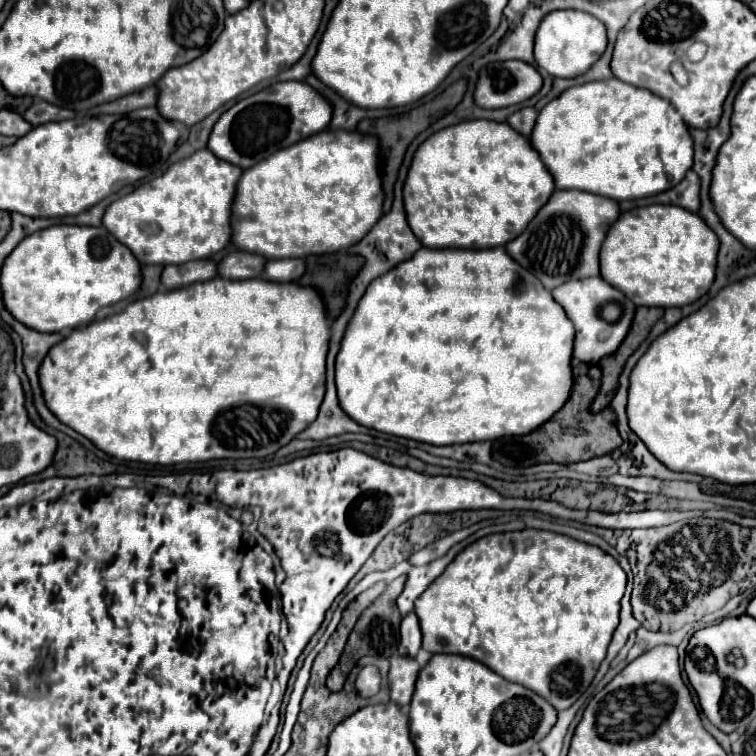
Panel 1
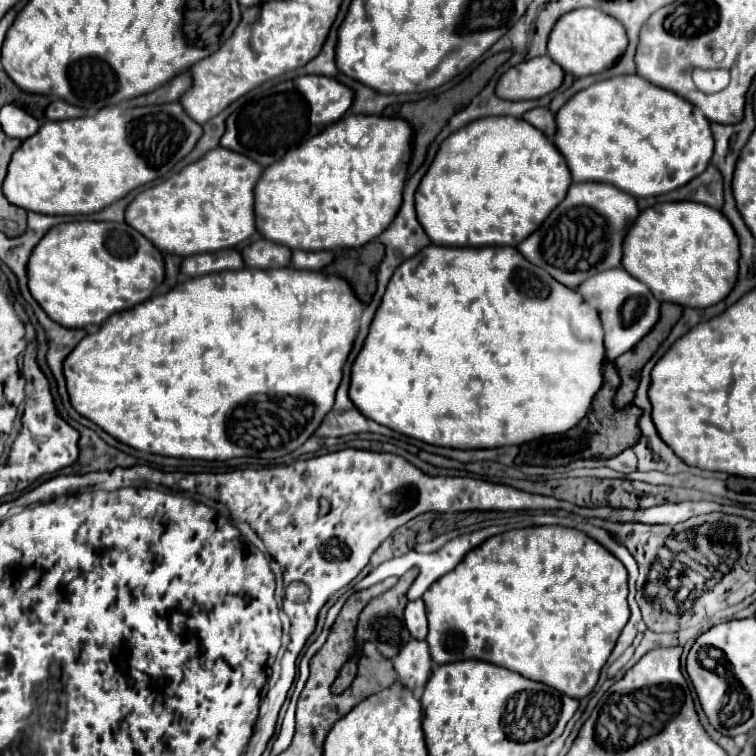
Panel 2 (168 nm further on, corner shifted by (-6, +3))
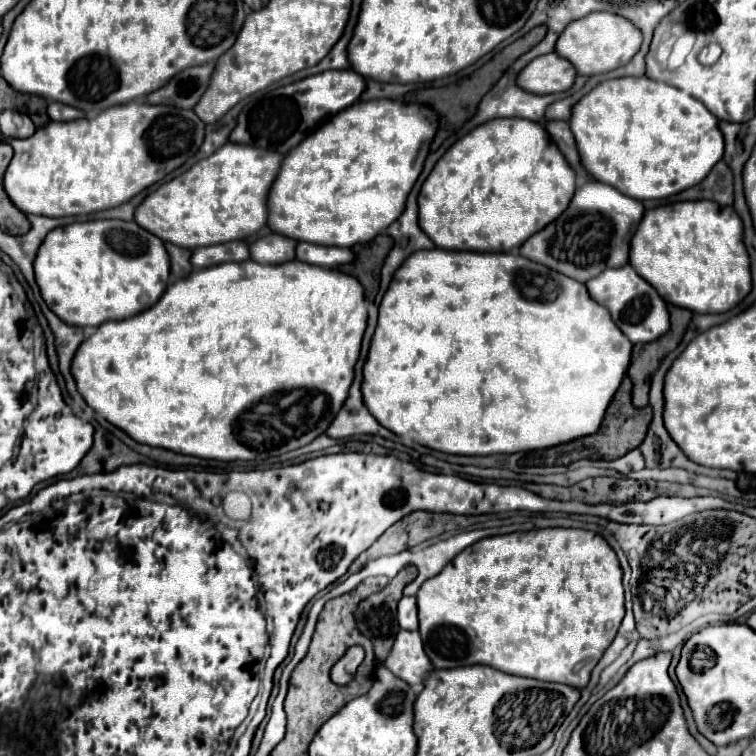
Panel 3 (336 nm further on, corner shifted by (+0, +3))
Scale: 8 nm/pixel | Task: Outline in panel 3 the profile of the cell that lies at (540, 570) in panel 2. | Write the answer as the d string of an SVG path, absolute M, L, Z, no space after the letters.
M541 528L541 530L529 530L529 532L513 532L503 536L491 536L475 542L473 546L465 548L461 554L457 554L437 576L429 578L417 592L417 606L419 606L419 634L423 638L425 654L429 656L431 664L435 668L457 668L457 666L471 666L471 664L483 664L491 666L495 670L501 670L505 674L517 674L525 678L539 678L545 682L561 682L571 684L573 688L585 688L589 682L589 674L595 668L595 664L601 660L607 646L613 642L619 624L625 616L623 606L623 570L619 566L617 554L613 548L605 542L603 536L589 532L589 530L575 530L575 528Z

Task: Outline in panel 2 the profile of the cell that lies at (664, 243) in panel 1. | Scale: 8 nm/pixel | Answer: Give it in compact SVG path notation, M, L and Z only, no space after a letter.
M663 202L643 210L629 228L623 240L621 266L633 278L645 282L645 286L649 286L651 294L659 302L673 302L691 308L707 308L717 304L731 292L733 280L737 276L737 256L739 256L737 236L729 220L725 220L725 216L719 210L699 202Z

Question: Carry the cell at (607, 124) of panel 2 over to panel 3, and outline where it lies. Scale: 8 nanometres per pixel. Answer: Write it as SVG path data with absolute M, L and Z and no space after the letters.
M647 76L601 82L575 104L569 124L587 172L635 200L661 200L697 186L723 158L719 120L707 106Z

